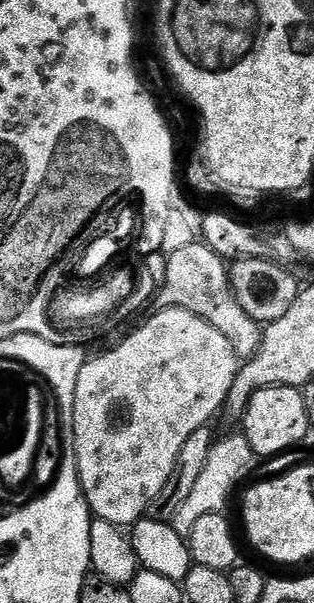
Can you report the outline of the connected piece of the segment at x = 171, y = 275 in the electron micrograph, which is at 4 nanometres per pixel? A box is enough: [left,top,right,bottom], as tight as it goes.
[156,239,263,363]

